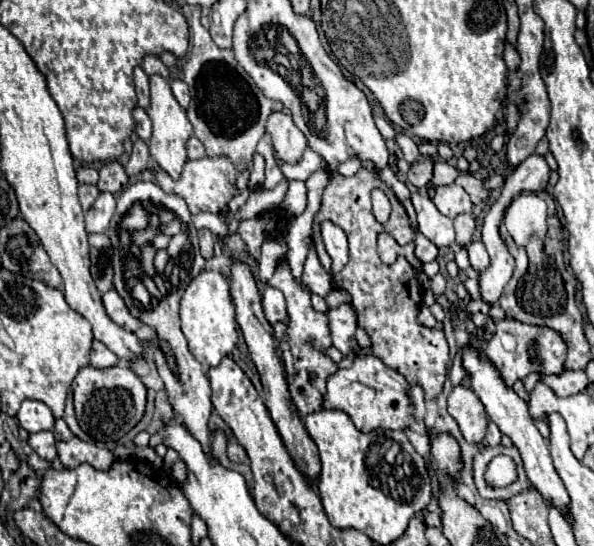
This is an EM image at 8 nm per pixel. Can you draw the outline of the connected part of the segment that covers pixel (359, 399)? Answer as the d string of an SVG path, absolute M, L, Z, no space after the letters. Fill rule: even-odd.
M373 355L355 357L349 369L337 369L333 375L327 377L323 407L347 413L353 425L363 433L369 433L377 427L383 429L411 427L417 433L427 433L423 423L425 417L423 389L419 389L417 385L409 385L403 375L389 369L387 365L383 365L383 361L379 361Z

